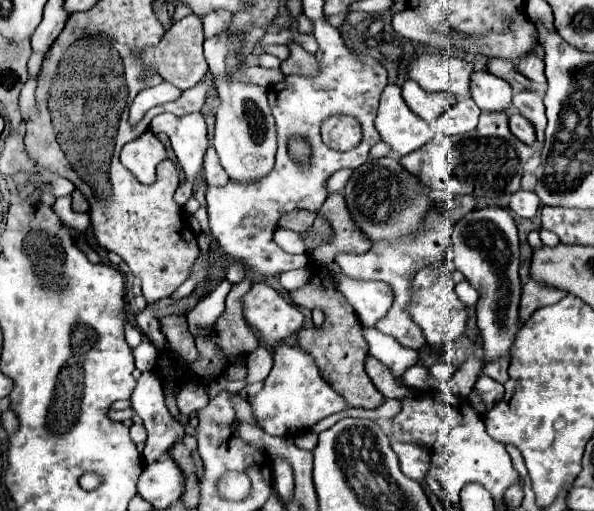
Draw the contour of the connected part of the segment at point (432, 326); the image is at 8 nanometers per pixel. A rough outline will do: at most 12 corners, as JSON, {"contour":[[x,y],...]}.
{"contour":[[452,268],[414,276],[412,320],[426,342],[450,348],[464,334],[466,306]]}

